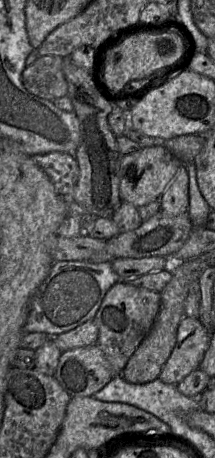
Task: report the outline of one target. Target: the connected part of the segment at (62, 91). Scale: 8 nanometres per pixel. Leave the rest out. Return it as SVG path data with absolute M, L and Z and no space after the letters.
M40 56L22 73L25 89L34 96L54 101L68 96L69 85L63 71L64 58Z

